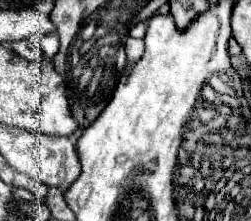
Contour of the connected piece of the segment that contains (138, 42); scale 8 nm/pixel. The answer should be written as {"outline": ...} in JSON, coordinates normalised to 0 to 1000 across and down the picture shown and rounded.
{"outline":[[[510,167],[502,199],[506,276],[514,294],[538,290],[570,249],[578,226],[574,181]]]}

